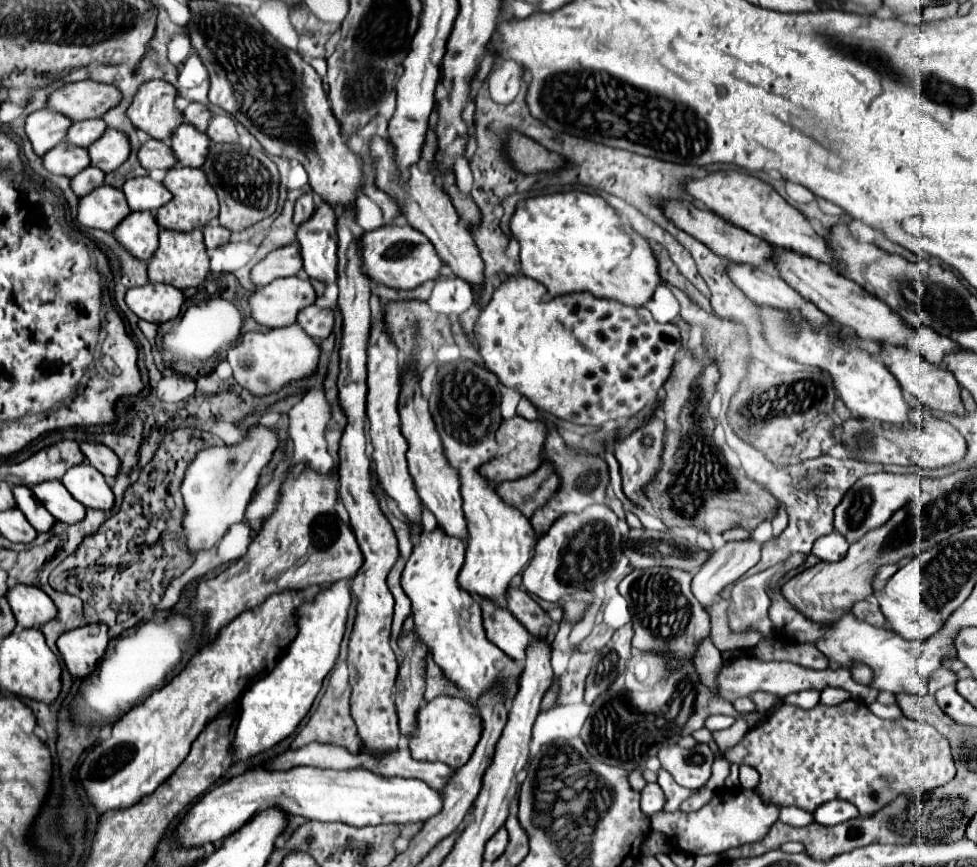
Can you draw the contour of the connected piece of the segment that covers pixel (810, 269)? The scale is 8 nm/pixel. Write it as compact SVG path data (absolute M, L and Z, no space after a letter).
M777 249L777 251L779 251L777 253L777 273L795 291L799 291L805 299L813 301L821 311L825 311L833 321L837 321L839 325L845 325L847 329L855 331L857 335L873 339L873 341L911 349L917 355L925 357L929 363L937 363L937 365L943 365L943 357L947 357L949 353L959 349L959 345L955 341L951 341L949 337L945 337L929 327L917 329L917 327L909 325L907 321L903 321L895 311L889 313L889 307L885 303L881 303L881 299L877 299L875 295L861 289L855 281L835 273L833 269L829 269L829 265L819 263L811 257L803 257L793 251L787 251L787 249L783 249L783 251Z

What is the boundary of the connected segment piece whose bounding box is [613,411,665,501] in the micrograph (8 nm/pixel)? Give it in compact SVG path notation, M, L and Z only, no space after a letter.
M655 411L655 413L649 415L649 419L641 427L637 427L633 433L617 439L615 445L613 445L615 447L615 457L621 465L623 491L631 501L637 501L639 497L643 497L643 493L641 493L643 485L649 481L649 477L653 477L653 473L657 471L657 465L661 463L659 455L661 455L661 449L663 449L663 433L665 433L663 419L661 419L659 411Z

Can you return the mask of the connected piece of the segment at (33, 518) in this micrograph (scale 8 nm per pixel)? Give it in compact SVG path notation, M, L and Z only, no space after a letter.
M13 485L13 497L17 503L17 509L27 517L27 521L41 533L47 531L53 525L53 515L41 505L41 501L37 501L37 497L33 497L31 489L25 485Z

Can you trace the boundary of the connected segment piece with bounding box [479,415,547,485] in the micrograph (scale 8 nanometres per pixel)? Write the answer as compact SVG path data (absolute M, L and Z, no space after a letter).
M519 415L501 423L499 431L507 431L507 441L517 443L505 457L493 457L479 467L479 475L499 485L507 479L519 479L533 473L541 465L541 449L545 441L545 423L527 421Z

